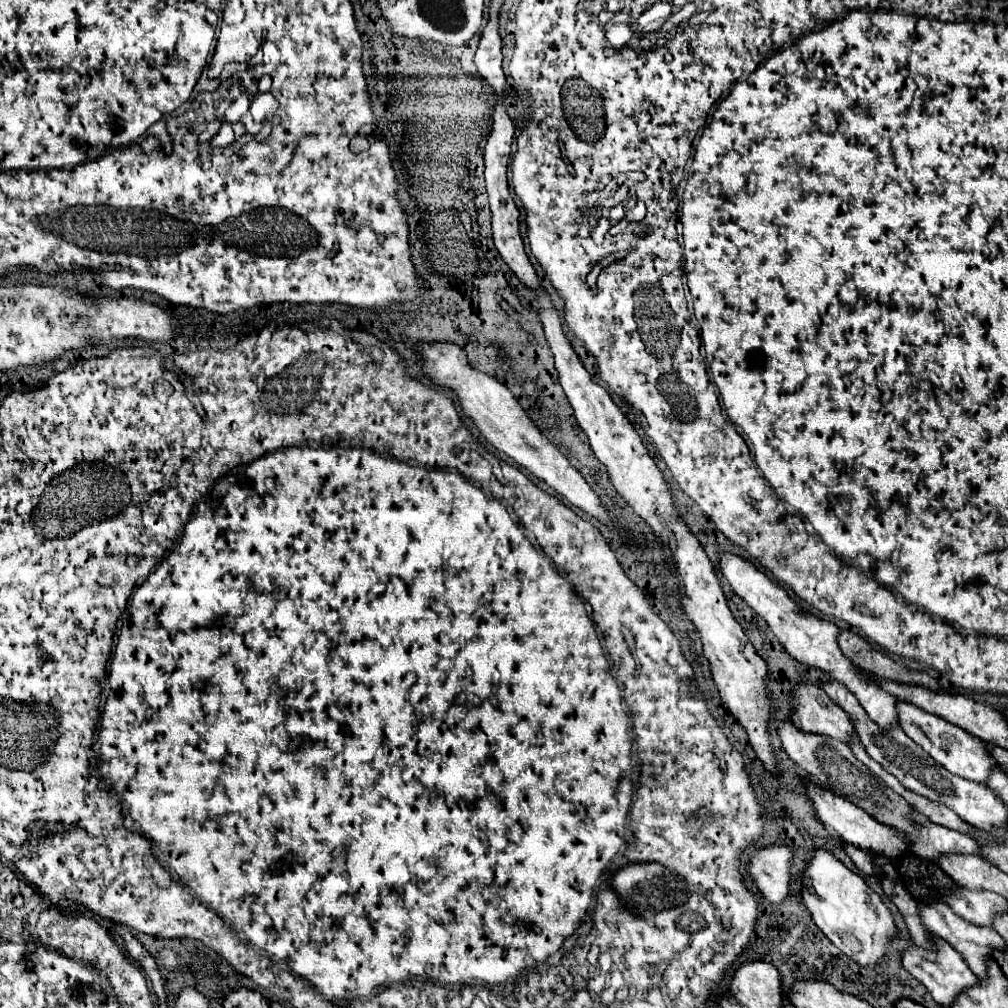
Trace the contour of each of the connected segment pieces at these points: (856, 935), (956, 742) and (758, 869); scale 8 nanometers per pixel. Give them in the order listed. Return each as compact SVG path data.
M813 849L811 861L803 869L801 883L803 905L811 913L815 925L835 947L839 947L849 959L857 961L859 965L875 965L883 959L885 945L889 937L897 935L897 927L881 897L873 889L869 889L857 873L847 869L831 851Z
M897 701L897 715L899 715L899 727L905 731L905 735L911 737L919 747L923 747L925 753L929 757L933 757L949 773L961 775L969 781L987 783L989 771L997 769L985 743L981 743L981 739L969 735L961 727L957 727L957 725L953 725L953 723L949 723L949 721L945 721L933 713L927 713L927 711L923 711L923 709L907 703L907 701Z
M769 845L755 849L747 861L749 879L769 903L781 903L789 891L791 849L787 845Z

